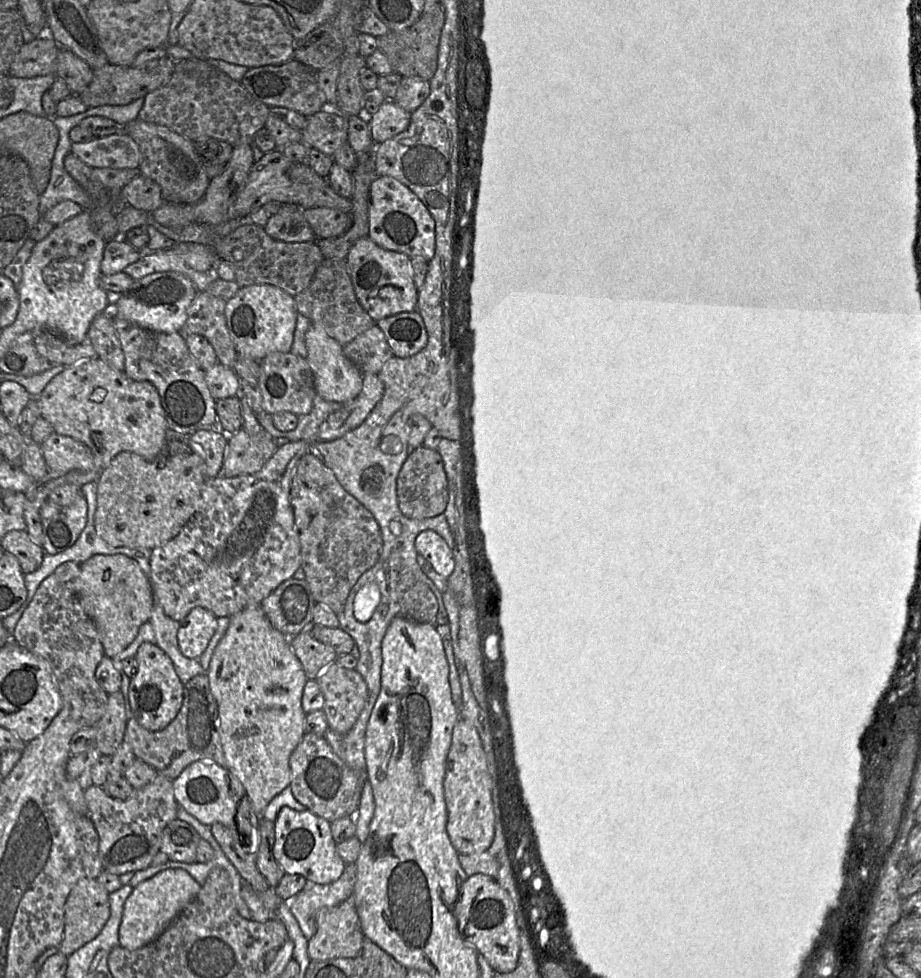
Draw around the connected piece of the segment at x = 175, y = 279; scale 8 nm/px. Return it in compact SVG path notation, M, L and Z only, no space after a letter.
M156 272L133 282L113 304L116 317L130 321L140 327L157 332L176 333L187 319L187 311L198 290L194 284L178 272Z

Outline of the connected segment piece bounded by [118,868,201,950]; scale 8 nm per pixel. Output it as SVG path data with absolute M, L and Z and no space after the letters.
M175 868L158 872L140 882L127 897L119 926L119 944L128 949L138 949L153 941L192 900L201 885L185 870Z

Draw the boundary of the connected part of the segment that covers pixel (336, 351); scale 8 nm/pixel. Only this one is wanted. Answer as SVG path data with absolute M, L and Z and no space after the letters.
M311 324L305 334L306 361L314 375L318 396L326 401L345 403L355 399L363 388L363 373L343 352L343 345L331 338L322 328Z

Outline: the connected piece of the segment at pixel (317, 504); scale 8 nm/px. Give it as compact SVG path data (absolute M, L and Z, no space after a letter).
M314 452L305 454L294 471L290 504L300 543L300 568L316 603L336 615L344 609L358 578L377 562L382 538L373 515L346 492Z

